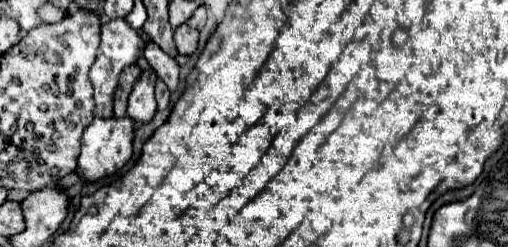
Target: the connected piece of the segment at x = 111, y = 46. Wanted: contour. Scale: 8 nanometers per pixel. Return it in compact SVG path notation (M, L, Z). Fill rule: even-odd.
M116 18L116 20L106 20L102 24L102 42L100 42L100 48L98 48L96 62L90 68L90 82L94 84L94 102L96 102L94 116L96 118L112 118L114 116L112 106L114 106L114 92L118 88L118 78L120 78L120 74L126 66L136 64L136 60L144 52L144 46L146 44L138 36L138 32L134 28L130 28L126 24L126 20Z

